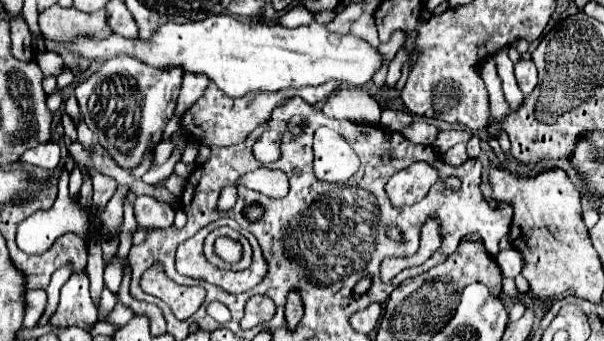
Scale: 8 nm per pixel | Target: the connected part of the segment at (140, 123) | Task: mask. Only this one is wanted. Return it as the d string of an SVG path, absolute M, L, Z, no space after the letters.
M115 57L105 61L103 65L99 65L99 69L83 83L79 83L75 87L75 97L83 115L83 121L87 123L87 127L97 135L99 145L109 153L109 157L123 169L131 171L135 169L145 153L149 149L155 149L161 143L163 131L167 121L173 117L175 107L177 107L177 97L179 97L179 89L181 89L181 69L169 69L169 71L159 71L153 69L141 61L135 61L131 57Z

